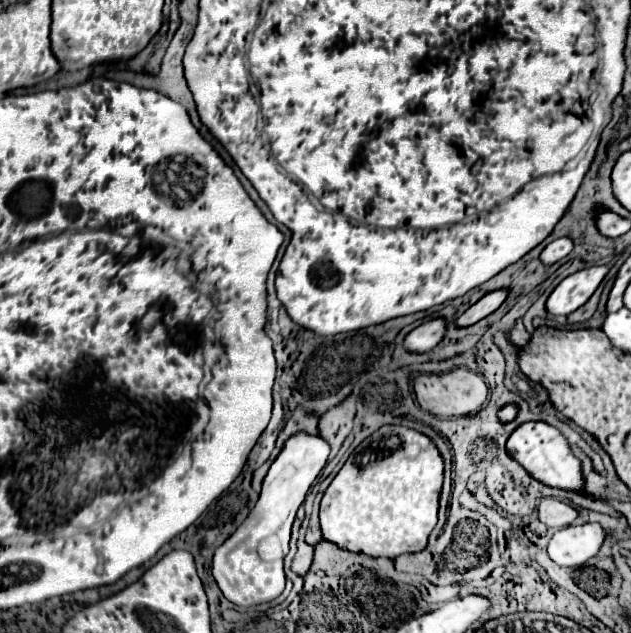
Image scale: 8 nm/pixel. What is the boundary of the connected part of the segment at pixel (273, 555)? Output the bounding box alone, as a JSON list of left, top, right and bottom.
[213,432,329,606]

